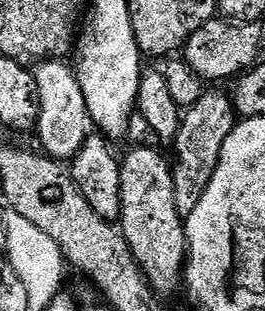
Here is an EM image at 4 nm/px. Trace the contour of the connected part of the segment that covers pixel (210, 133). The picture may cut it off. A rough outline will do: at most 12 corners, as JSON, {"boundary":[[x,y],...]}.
{"boundary":[[207,91],[184,110],[171,161],[175,203],[195,211],[239,114]]}

